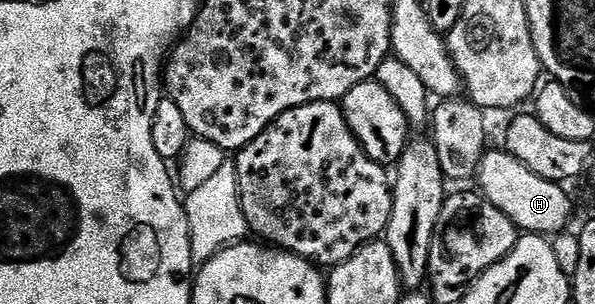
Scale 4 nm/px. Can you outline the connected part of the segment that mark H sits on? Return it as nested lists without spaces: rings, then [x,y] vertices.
[[[486,151],[485,155],[481,157],[480,164],[477,165],[475,180],[476,183],[481,183],[479,185],[481,195],[486,200],[490,200],[499,210],[503,210],[503,214],[507,214],[507,218],[511,218],[511,222],[516,224],[522,233],[560,234],[570,227],[569,219],[573,216],[573,204],[569,201],[568,194],[564,192],[566,189],[553,180],[539,178],[531,170],[527,170],[527,166],[523,166],[523,162],[519,162],[507,151]]]

